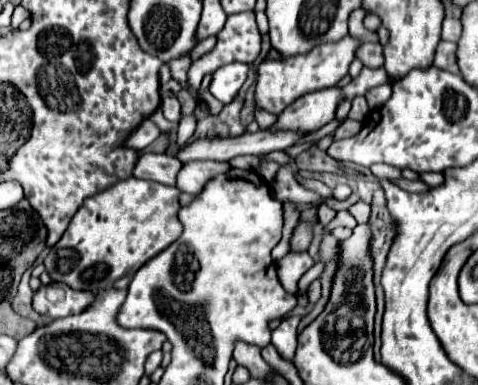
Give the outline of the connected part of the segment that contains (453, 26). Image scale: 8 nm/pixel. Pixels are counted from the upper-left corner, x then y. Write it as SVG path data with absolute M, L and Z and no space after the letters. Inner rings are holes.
M446 18L442 24L442 40L456 42L460 38L460 20L458 18Z

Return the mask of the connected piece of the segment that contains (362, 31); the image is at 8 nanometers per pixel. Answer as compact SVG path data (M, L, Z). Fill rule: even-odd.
M354 10L354 14L350 14L350 20L348 20L348 26L350 26L350 34L354 34L356 38L364 38L368 42L378 42L378 36L374 32L368 32L360 20L360 10Z

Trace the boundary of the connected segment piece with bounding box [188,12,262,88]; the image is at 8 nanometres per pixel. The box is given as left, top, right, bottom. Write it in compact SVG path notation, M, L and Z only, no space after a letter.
M254 12L230 14L224 28L218 32L216 46L192 62L188 70L188 84L192 88L200 88L204 74L212 74L230 62L252 64L260 54L260 44L262 36L256 28Z

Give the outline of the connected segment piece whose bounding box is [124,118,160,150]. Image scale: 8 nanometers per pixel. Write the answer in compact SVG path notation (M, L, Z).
M146 118L142 122L142 126L134 128L132 132L134 132L134 136L128 136L124 144L126 144L126 148L134 148L134 150L146 148L148 144L152 144L160 136L160 130L156 128L156 124L150 118Z

